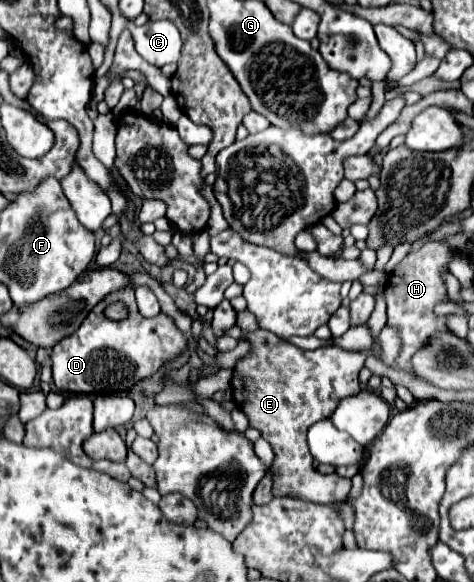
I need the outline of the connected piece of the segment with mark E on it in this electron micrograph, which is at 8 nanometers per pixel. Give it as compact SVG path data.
M263 329L243 331L241 339L249 341L251 349L233 369L233 401L239 403L241 411L249 419L249 425L255 427L261 437L273 447L275 497L291 495L323 505L345 501L351 491L351 479L339 477L337 473L317 473L311 453L307 451L305 435L313 423L327 419L343 397L357 395L361 391L359 371L365 365L367 351L345 351L341 347L321 347L315 351L305 351Z

